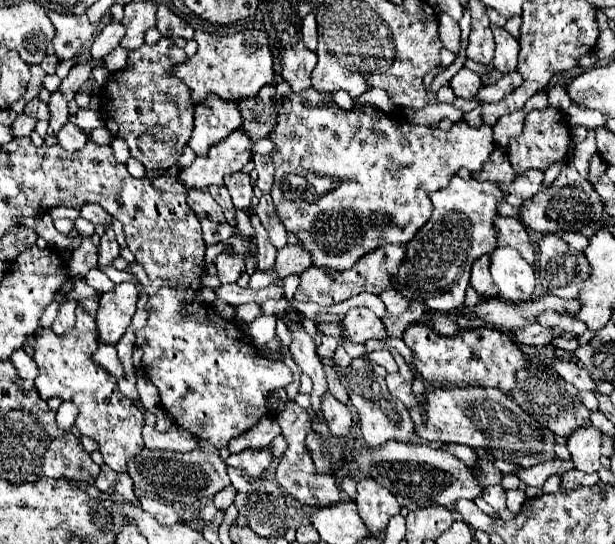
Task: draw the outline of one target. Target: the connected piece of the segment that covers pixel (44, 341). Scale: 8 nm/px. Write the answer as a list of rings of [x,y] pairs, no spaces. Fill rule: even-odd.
[[[77,305],[75,313],[75,327],[65,335],[55,335],[51,329],[37,331],[37,345],[39,349],[43,345],[43,357],[41,353],[35,355],[35,363],[39,365],[41,371],[41,375],[35,379],[35,387],[45,401],[51,397],[73,401],[79,409],[79,417],[75,425],[81,431],[81,435],[93,439],[99,445],[105,463],[113,471],[127,473],[127,461],[135,457],[135,453],[141,453],[145,449],[141,437],[141,429],[145,425],[143,413],[133,405],[131,399],[119,393],[117,379],[91,361],[93,351],[97,349],[95,319],[81,305]],[[71,343],[83,347],[73,349]]]

